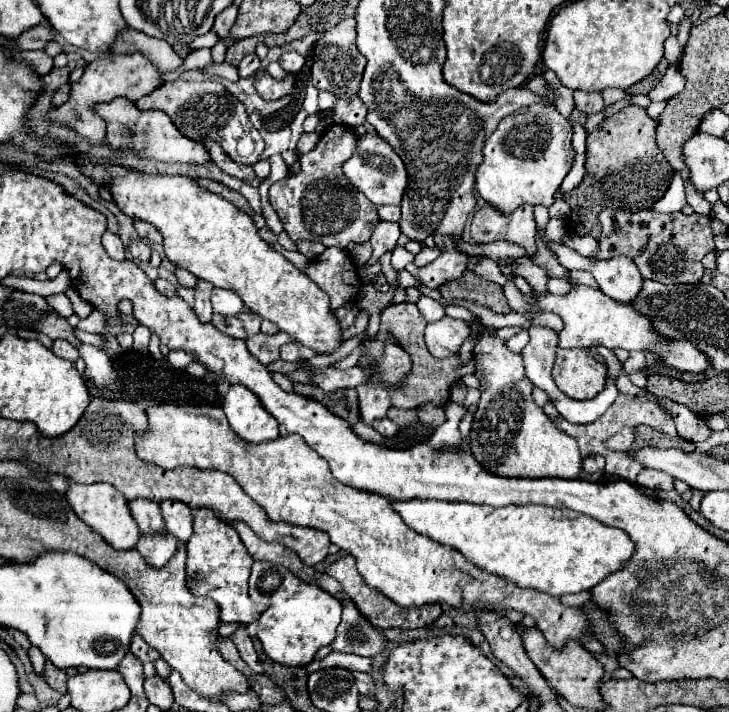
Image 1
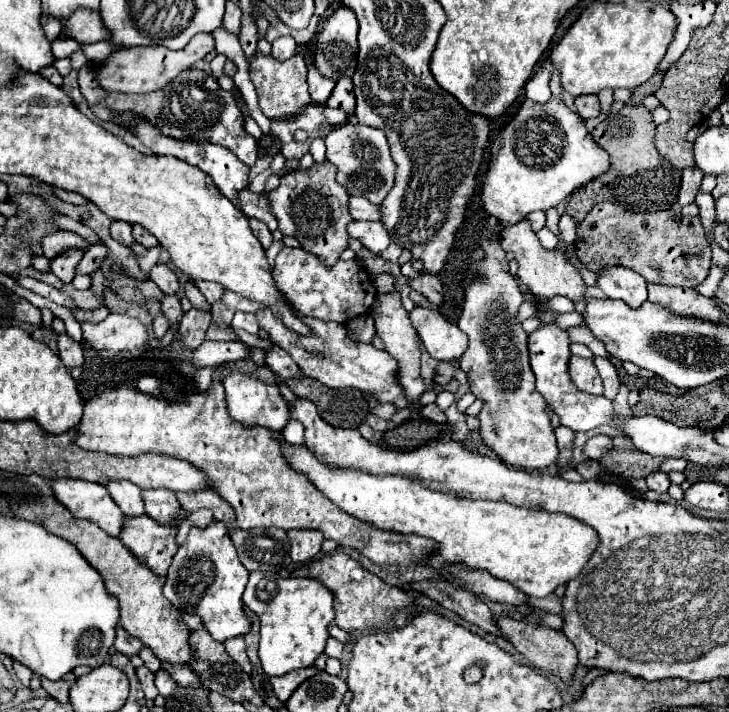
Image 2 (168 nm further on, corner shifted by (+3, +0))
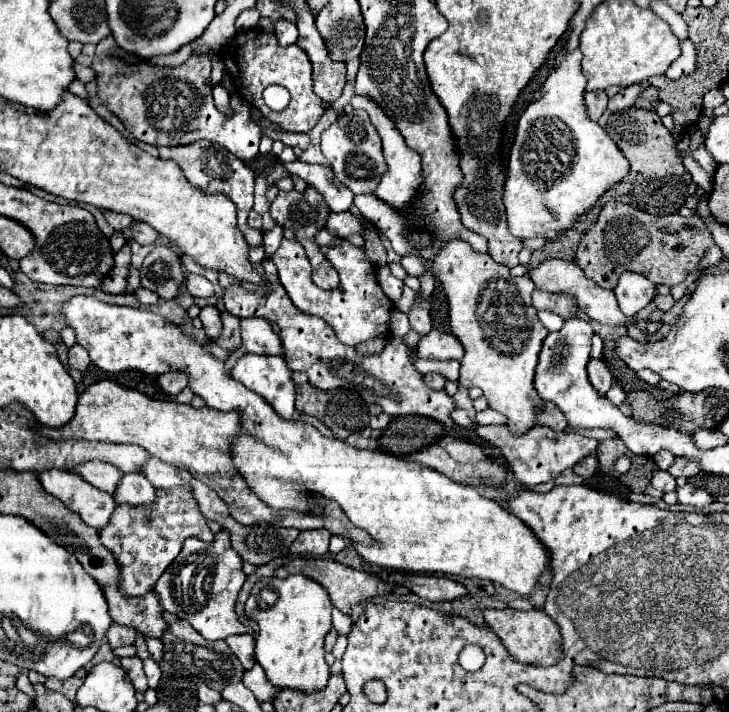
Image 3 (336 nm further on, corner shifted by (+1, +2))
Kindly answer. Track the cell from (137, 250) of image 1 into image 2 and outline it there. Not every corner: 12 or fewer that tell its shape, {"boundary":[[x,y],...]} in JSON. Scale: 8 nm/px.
{"boundary":[[113,222],[111,236],[131,248],[131,224],[127,222]]}

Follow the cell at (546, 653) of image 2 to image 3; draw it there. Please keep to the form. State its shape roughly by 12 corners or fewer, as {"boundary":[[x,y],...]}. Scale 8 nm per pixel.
{"boundary":[[485,610],[509,654],[551,666],[559,626],[543,610]]}

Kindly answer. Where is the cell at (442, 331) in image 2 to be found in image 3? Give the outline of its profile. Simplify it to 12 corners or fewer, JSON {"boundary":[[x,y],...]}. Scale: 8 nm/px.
{"boundary":[[433,328],[417,344],[417,358],[461,360],[463,346]]}

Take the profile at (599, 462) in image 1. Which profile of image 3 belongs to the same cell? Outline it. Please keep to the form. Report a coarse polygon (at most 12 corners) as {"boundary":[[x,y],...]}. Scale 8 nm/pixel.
{"boundary":[[587,456],[573,466],[581,478],[591,478],[597,470],[597,458]]}

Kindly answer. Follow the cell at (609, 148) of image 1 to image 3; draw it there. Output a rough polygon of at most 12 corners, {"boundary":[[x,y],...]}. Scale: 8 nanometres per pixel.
{"boundary":[[657,112],[611,114],[631,172],[565,234],[579,246],[611,200],[675,214],[697,192]]}

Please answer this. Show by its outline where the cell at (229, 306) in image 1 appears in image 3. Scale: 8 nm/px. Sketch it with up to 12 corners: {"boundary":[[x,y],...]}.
{"boundary":[[189,274],[187,292],[193,298],[211,298],[213,284],[205,276]]}

